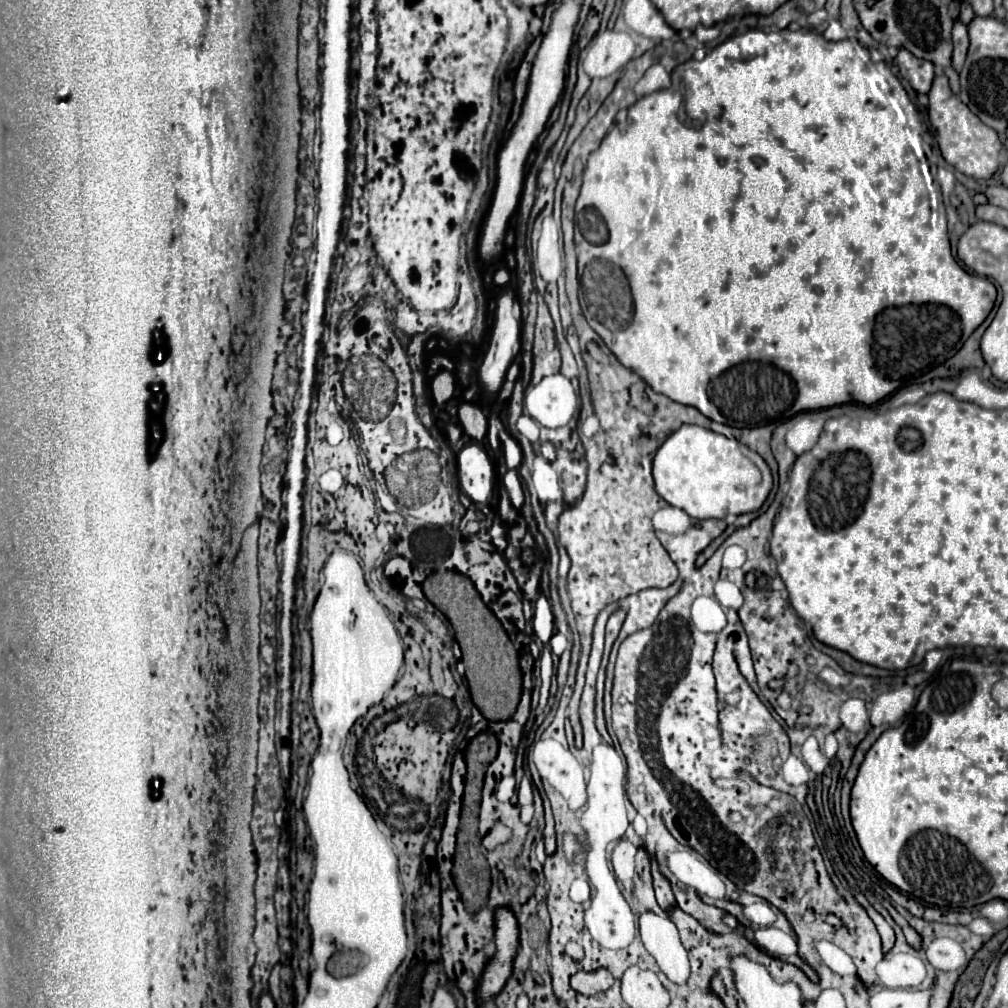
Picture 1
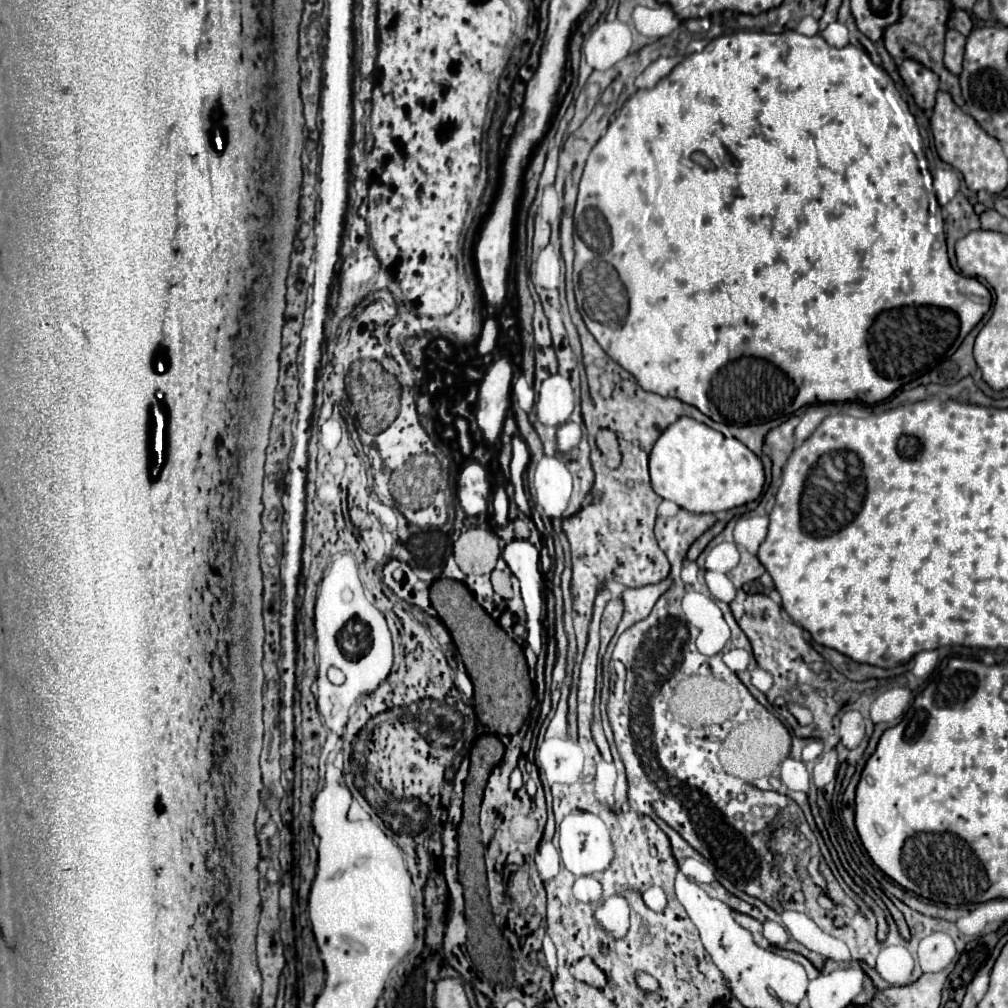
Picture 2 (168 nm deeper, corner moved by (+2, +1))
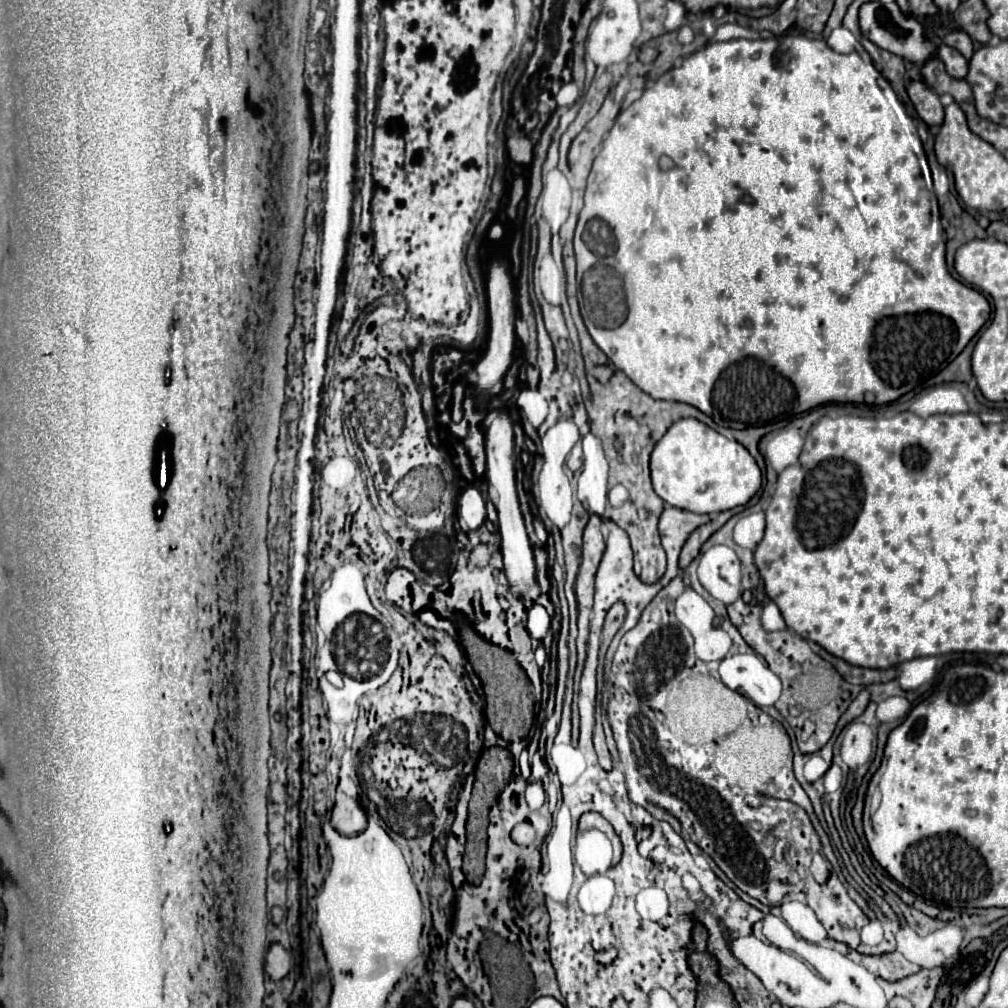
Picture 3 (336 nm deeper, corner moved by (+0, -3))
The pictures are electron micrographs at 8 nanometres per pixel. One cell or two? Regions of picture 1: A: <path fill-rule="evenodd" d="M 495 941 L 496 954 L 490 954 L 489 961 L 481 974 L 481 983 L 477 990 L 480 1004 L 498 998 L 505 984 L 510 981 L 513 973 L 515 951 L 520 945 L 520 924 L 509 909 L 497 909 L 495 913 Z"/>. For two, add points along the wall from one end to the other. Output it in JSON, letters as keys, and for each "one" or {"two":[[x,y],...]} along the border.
{"A":"one"}

